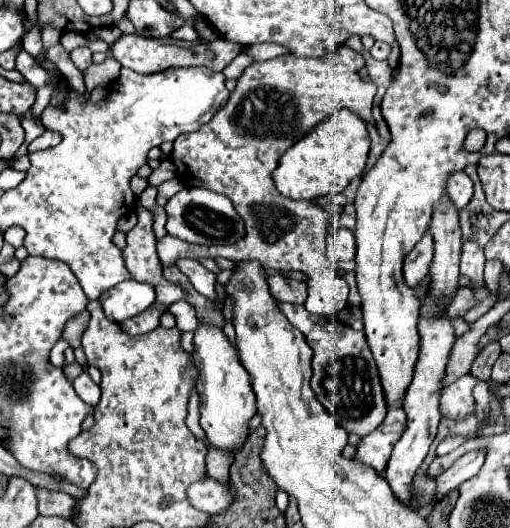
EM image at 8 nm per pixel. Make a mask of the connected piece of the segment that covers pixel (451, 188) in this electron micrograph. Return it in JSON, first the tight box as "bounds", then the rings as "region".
{"bounds":[446,172,474,208],"region":[[[464,172],[450,174],[446,182],[446,194],[456,204],[456,208],[464,208],[472,200],[472,192],[474,192],[474,184]]]}

